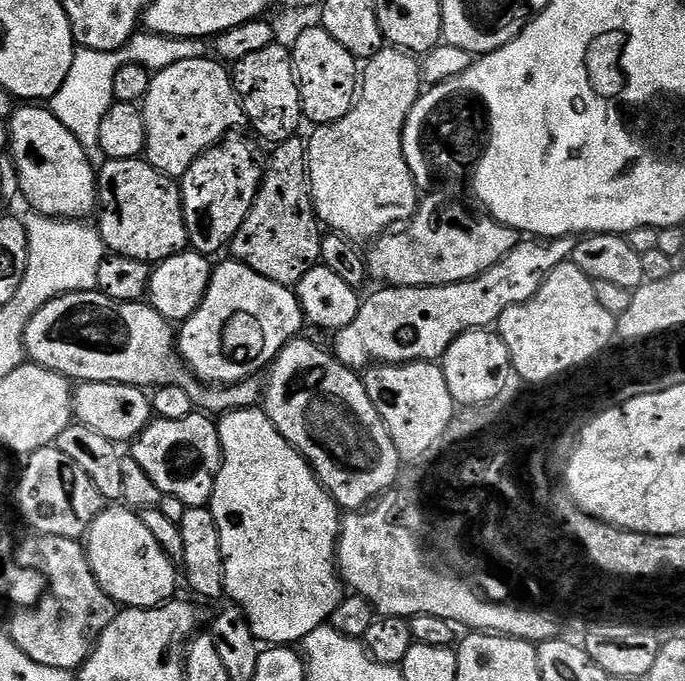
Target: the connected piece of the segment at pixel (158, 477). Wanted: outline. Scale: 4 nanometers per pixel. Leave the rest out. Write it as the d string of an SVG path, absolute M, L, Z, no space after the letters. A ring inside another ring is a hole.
M193 414L177 420L153 419L144 433L131 441L130 454L138 466L150 474L150 482L154 482L165 497L173 496L184 508L211 505L222 459L220 430L211 415Z

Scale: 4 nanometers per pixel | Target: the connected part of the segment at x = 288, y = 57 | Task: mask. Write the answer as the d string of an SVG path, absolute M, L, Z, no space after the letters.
M273 42L266 46L266 50L246 54L246 58L235 61L231 74L232 85L245 117L250 124L252 120L253 130L262 139L269 140L269 145L278 145L301 131L300 87L292 66L292 54L287 47L283 48L280 42Z

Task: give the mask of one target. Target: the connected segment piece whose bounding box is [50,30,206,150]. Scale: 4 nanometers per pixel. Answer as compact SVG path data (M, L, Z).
M147 30L137 31L136 35L116 52L103 52L80 48L76 53L74 62L70 66L70 74L66 74L66 82L62 82L62 90L54 94L50 101L50 111L78 138L83 148L95 149L100 143L102 118L113 106L114 74L124 64L142 64L145 66L163 66L177 64L187 60L199 60L205 55L204 40L187 40L186 38L170 38L162 34L154 34Z

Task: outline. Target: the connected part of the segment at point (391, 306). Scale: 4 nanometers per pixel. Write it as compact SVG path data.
M553 236L548 239L540 238L524 238L521 239L514 246L514 250L510 250L510 254L506 254L506 258L502 258L490 270L486 270L481 276L477 276L474 280L464 280L461 284L438 284L426 288L394 288L391 286L381 287L381 292L376 292L372 297L365 299L361 303L358 314L354 318L354 322L350 322L350 326L341 328L339 332L335 333L334 340L336 340L336 348L334 347L334 355L337 360L346 365L346 367L353 370L364 370L369 366L378 364L410 364L418 360L426 360L429 362L436 362L443 357L444 351L449 348L452 343L456 341L457 336L461 336L463 332L470 332L473 330L488 330L499 321L500 315L506 310L510 310L510 306L526 302L530 298L534 298L534 294L538 294L538 290L542 286L542 282L548 277L551 272L558 266L569 263L571 261L574 250L576 249L576 240L570 236Z

